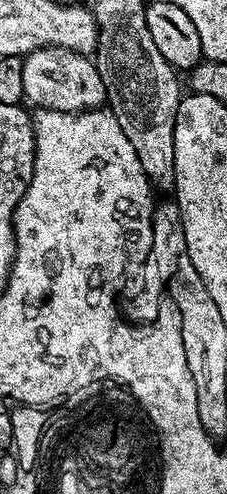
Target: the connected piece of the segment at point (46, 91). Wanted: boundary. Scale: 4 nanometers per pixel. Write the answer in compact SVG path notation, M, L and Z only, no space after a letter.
M41 47L31 51L22 60L22 76L25 102L44 111L93 111L107 102L97 62L72 49Z

